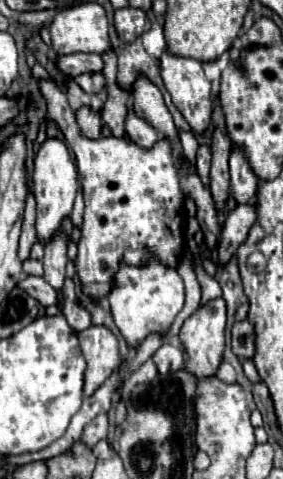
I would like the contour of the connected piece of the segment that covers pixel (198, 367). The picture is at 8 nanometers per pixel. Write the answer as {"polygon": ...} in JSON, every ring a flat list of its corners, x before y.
{"polygon":[[215,298,207,304,203,304,201,308,197,308,183,324,181,328,181,344,189,356,187,362,187,370,193,372,197,378,205,378,205,376,213,376,221,364,221,356,223,356,223,348,225,348,225,300,223,298]]}

